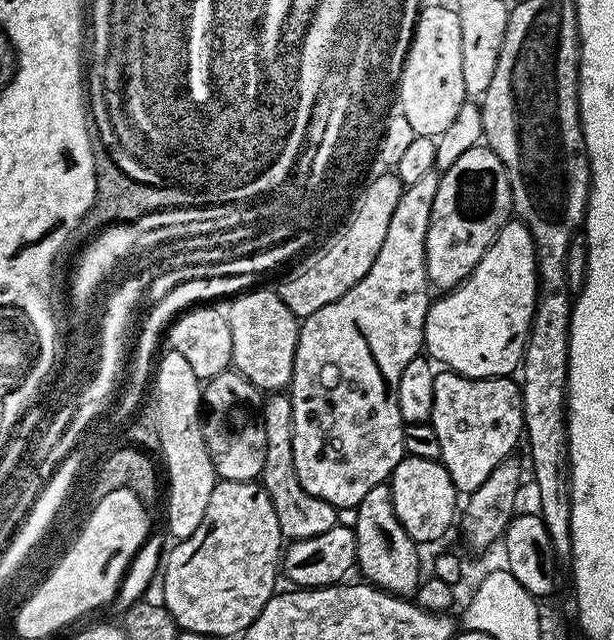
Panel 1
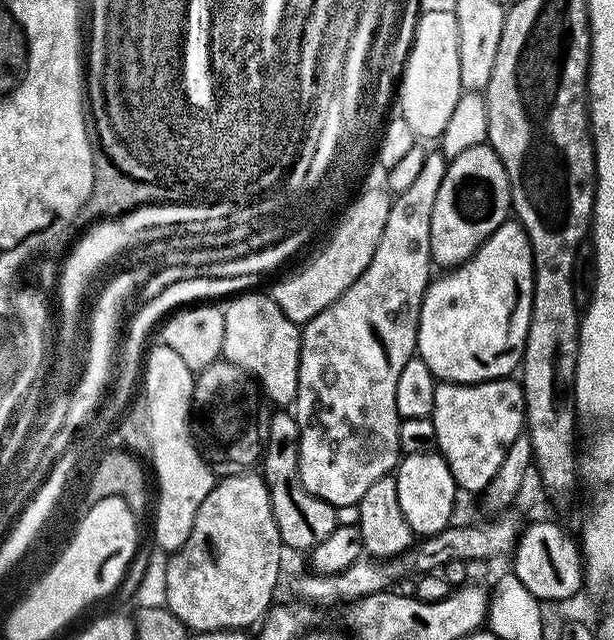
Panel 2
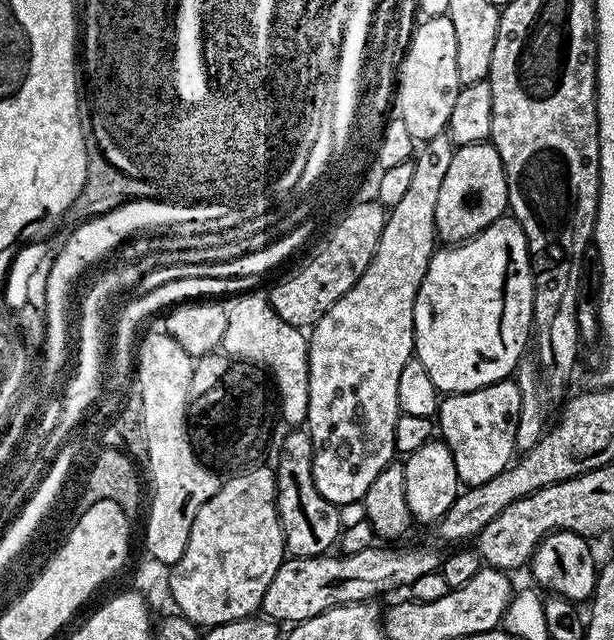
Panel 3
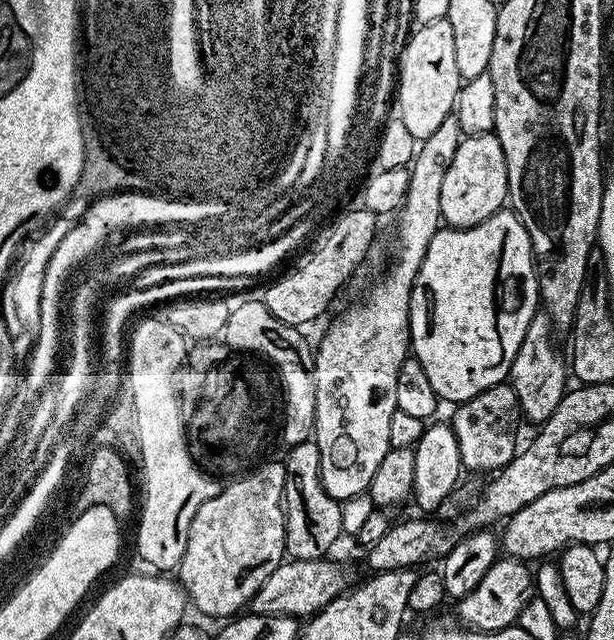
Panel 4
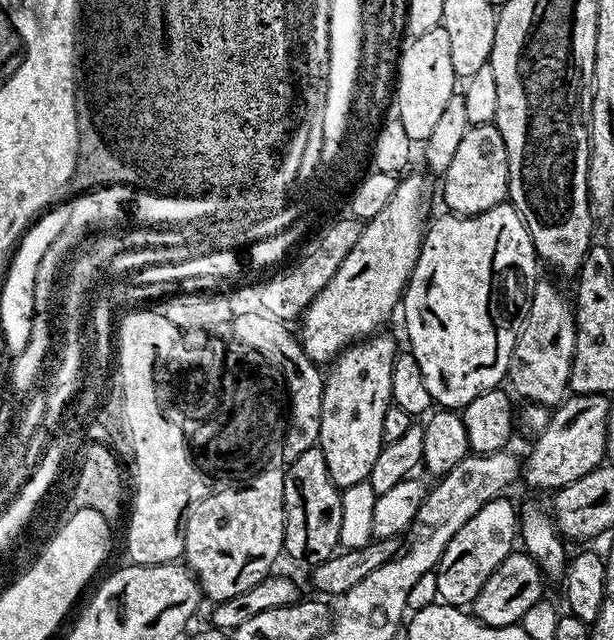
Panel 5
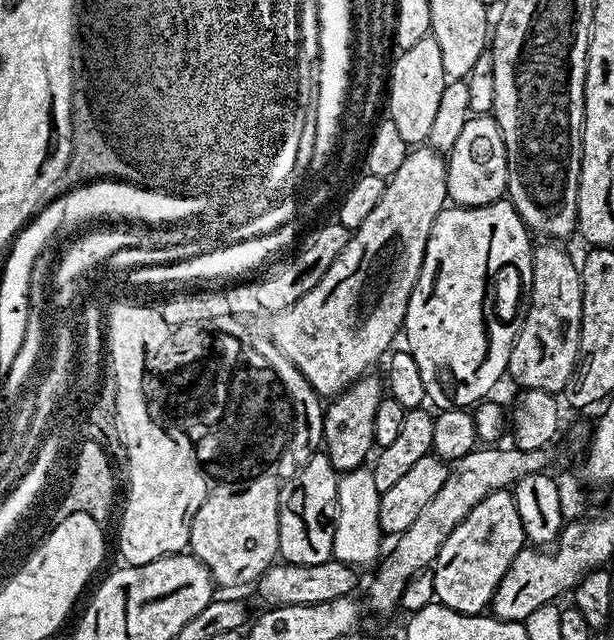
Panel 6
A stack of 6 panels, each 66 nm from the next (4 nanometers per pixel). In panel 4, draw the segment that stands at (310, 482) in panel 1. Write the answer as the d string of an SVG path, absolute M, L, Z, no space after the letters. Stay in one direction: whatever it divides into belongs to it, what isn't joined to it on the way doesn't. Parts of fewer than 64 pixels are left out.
M453 114L430 134L430 138L419 141L415 156L410 163L410 186L406 190L406 198L396 220L396 253L392 256L392 265L388 268L384 280L380 280L372 288L368 300L361 302L357 308L344 312L328 328L328 333L314 348L314 382L316 397L314 398L314 418L316 431L314 439L320 451L320 477L322 486L330 498L341 502L365 495L390 448L390 418L396 411L398 398L398 370L402 370L402 362L410 356L410 337L408 335L408 319L410 318L410 294L414 282L418 278L418 270L422 266L422 258L426 258L426 246L430 246L430 238L440 231L442 221L442 182L446 179L446 170L450 170L450 162L454 162L454 150L458 150L462 133L458 126L458 118Z

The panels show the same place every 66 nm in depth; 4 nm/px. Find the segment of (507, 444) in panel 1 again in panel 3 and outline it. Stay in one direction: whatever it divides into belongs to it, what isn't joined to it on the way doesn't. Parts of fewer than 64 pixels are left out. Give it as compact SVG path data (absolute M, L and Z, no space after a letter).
M512 378L499 380L478 390L454 392L441 399L438 436L452 451L454 470L458 470L461 485L479 488L490 482L490 478L502 474L513 463L521 410L522 394Z

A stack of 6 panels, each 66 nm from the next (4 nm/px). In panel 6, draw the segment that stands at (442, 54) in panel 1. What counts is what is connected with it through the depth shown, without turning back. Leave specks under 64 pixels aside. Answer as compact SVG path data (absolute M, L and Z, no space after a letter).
M427 35L420 42L417 42L409 49L401 51L400 57L396 61L391 61L390 76L392 81L386 84L386 108L388 104L387 119L394 122L398 132L408 146L420 146L427 141L430 134L430 126L434 123L434 118L438 115L438 102L442 99L442 90L446 83L444 67L442 66L442 50L438 50L438 42L433 40L431 35Z

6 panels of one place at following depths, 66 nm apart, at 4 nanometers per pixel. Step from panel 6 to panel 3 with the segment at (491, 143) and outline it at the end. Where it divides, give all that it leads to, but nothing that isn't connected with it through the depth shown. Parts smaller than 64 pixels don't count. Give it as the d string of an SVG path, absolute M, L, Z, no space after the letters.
M490 142L459 145L452 153L442 190L438 190L438 206L434 206L437 237L455 246L486 230L508 211L508 179L498 150Z

